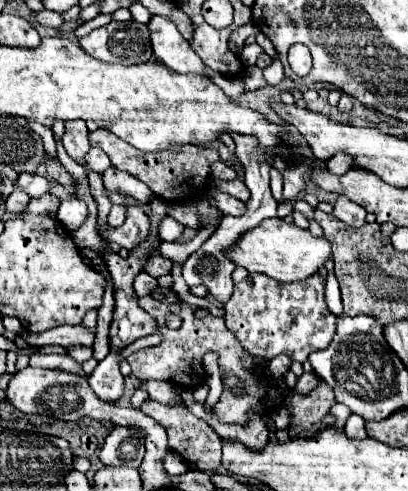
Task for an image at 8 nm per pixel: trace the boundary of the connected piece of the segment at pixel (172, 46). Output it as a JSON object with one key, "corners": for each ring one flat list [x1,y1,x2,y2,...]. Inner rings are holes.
{"corners":[[152,16,148,22,148,30,154,58,172,72,206,74,210,70,168,18]]}

